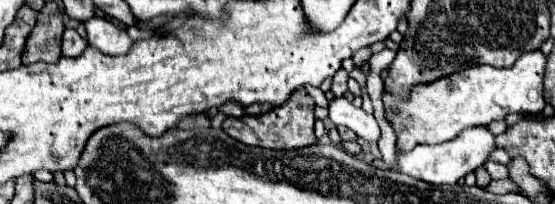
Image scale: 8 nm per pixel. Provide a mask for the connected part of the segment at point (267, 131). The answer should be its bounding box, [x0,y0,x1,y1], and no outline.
[222,88,316,150]

